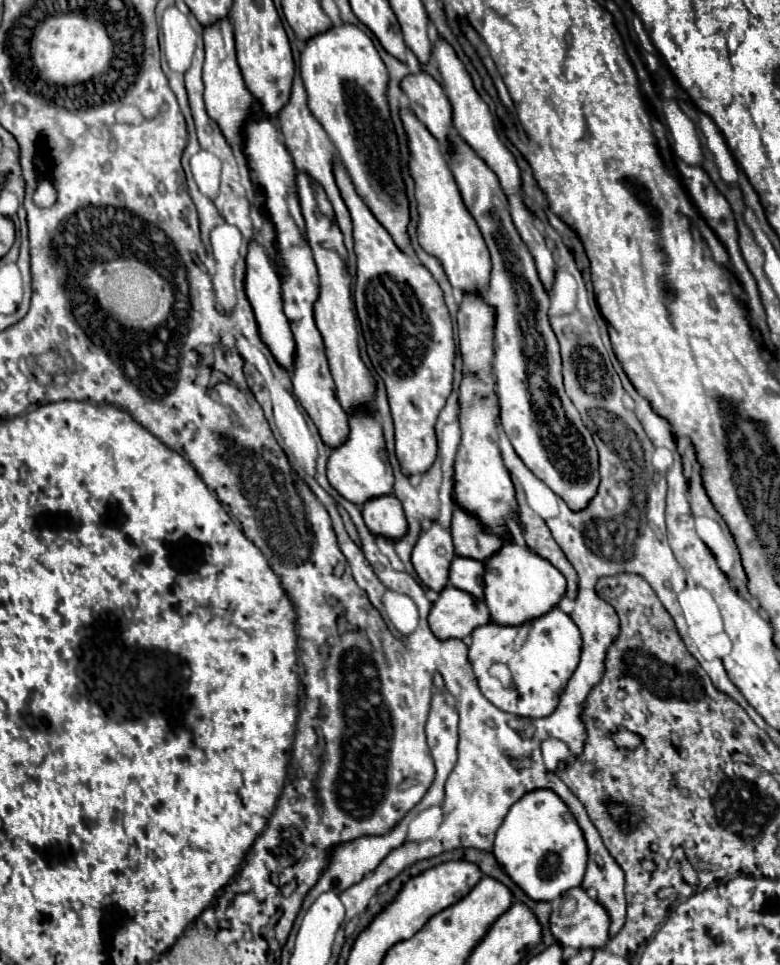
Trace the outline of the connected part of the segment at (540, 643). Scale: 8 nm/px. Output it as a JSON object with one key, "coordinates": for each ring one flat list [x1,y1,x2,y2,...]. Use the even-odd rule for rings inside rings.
{"coordinates":[[553,609,539,619,519,627,499,627,495,623,477,627,469,647,469,663,481,693,501,711,519,717,547,717,555,711,565,683,573,675,581,655,581,633,573,619,561,609],[503,661,513,675,513,687,503,689,499,679,487,673,487,663]]}

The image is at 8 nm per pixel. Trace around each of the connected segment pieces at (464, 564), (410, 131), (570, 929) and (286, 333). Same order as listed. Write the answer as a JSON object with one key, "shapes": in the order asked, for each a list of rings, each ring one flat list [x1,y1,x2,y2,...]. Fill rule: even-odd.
{"shapes":[[[455,557,451,563,449,581,455,589,465,591,471,597,483,601,483,587,485,587,483,575,485,575,485,565,481,561]],[[401,111,401,119,409,137,411,175,415,179,415,195,419,201,419,243,427,253,441,261,453,287,483,293,491,271,489,249,481,239,481,231,477,231,477,223,473,223,473,217,463,205,461,193,447,165,447,157,437,139,433,139,427,127,419,123,413,113]],[[583,887,569,889,565,897,575,899,575,909,569,915,561,913,561,905,551,913,551,933,563,947,601,949,609,939,607,909,587,895]],[[251,239,249,247,247,247,247,259,245,259,245,295,247,295,247,299,249,299,251,307,253,307,261,341,267,345,267,349,271,351,275,361,283,369,287,369,291,373,293,371,293,363,295,363,295,339,293,339,289,321,287,321,287,317,283,313,281,281,279,281,277,271,273,271,273,263,269,263,267,253,263,251,263,247,255,239]]]}

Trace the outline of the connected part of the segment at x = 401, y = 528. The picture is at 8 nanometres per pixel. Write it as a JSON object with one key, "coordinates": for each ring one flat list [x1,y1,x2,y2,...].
{"coordinates":[[385,495,371,499,363,505,363,519,371,535,385,537,389,541,399,541,407,533,407,519,403,515,401,503,397,503,397,497]]}

